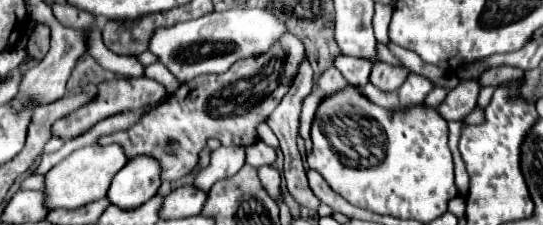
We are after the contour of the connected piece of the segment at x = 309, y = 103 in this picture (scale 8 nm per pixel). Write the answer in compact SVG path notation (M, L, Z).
M314 90L312 94L308 94L302 102L302 112L300 112L300 128L298 128L298 134L304 138L304 142L310 142L310 124L312 124L312 118L316 114L316 108L320 104L320 100L324 98L324 94L320 90Z

